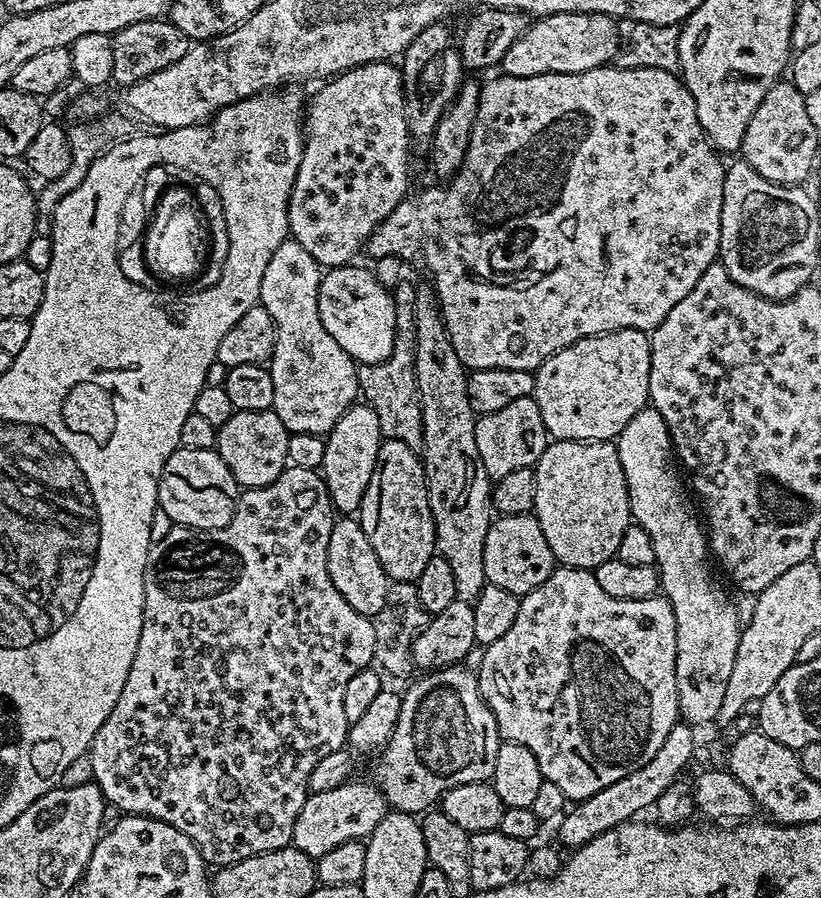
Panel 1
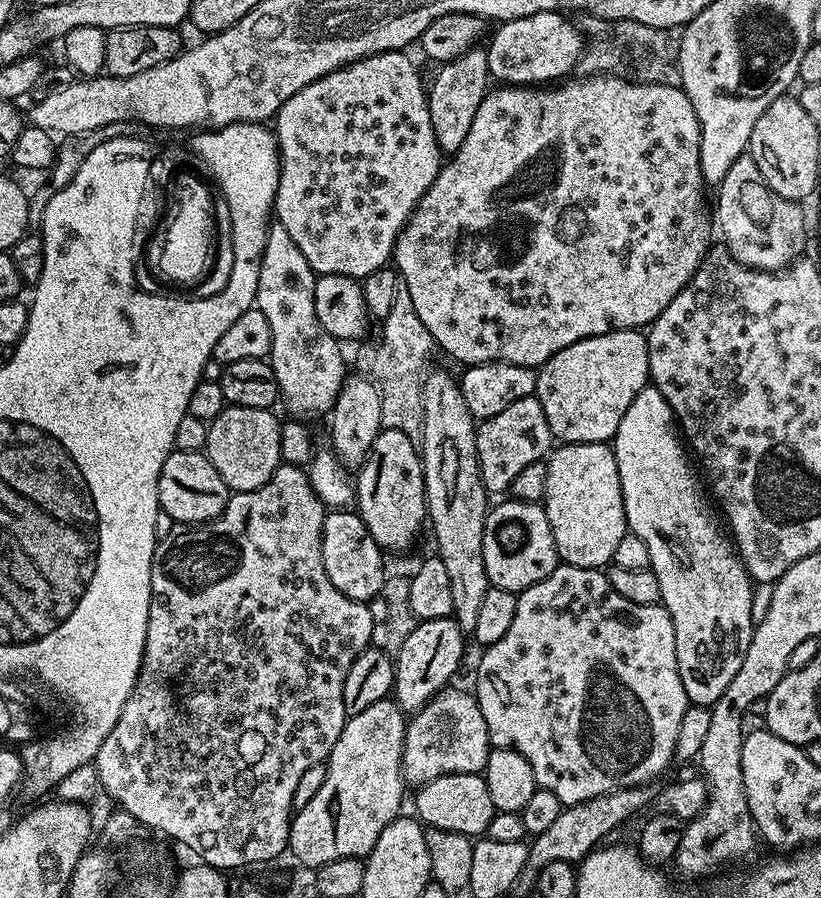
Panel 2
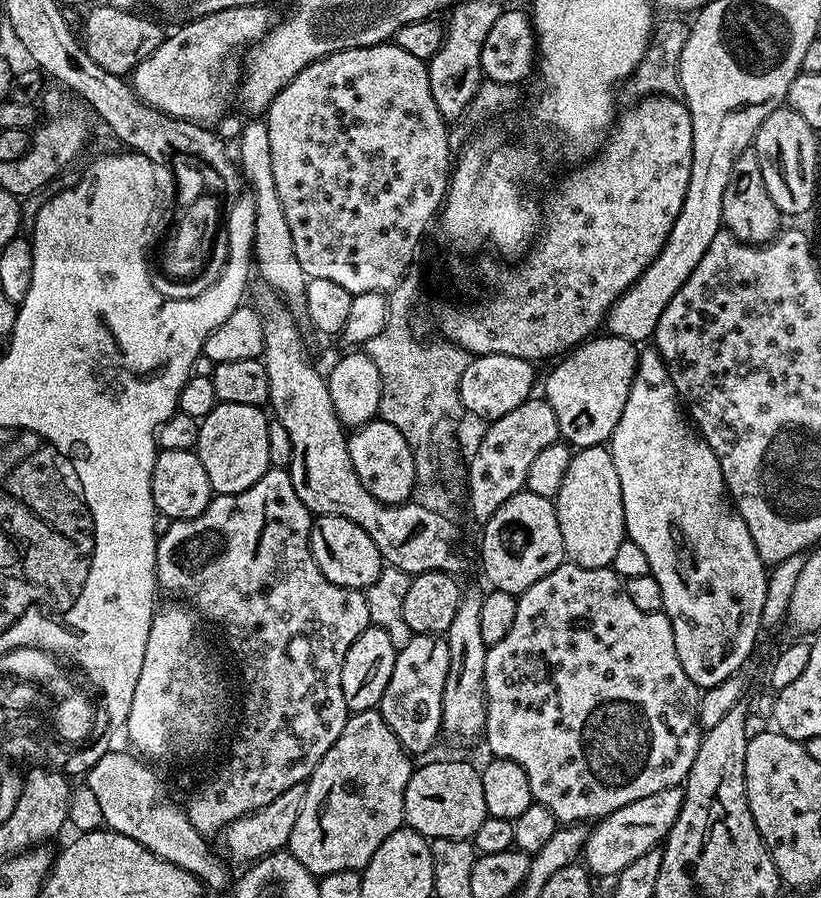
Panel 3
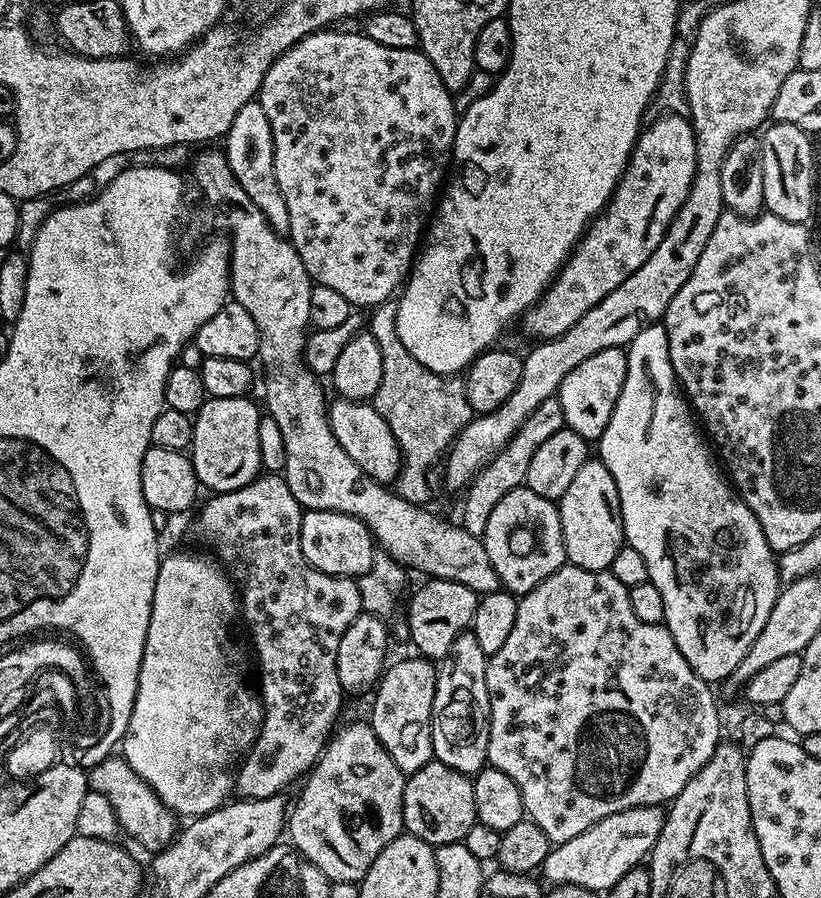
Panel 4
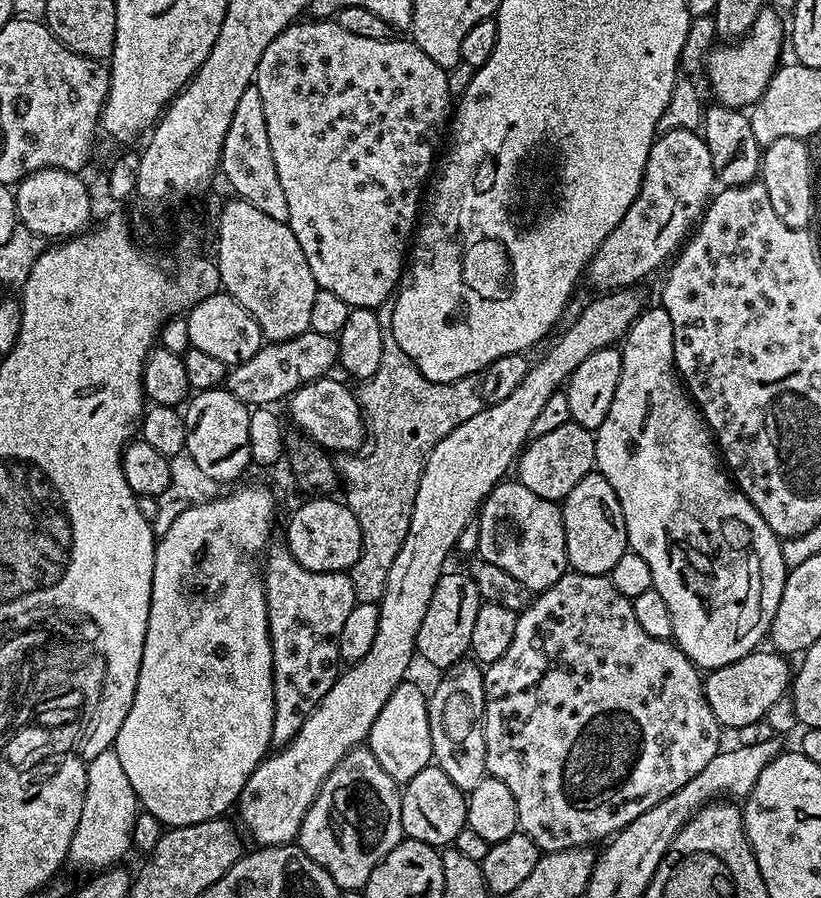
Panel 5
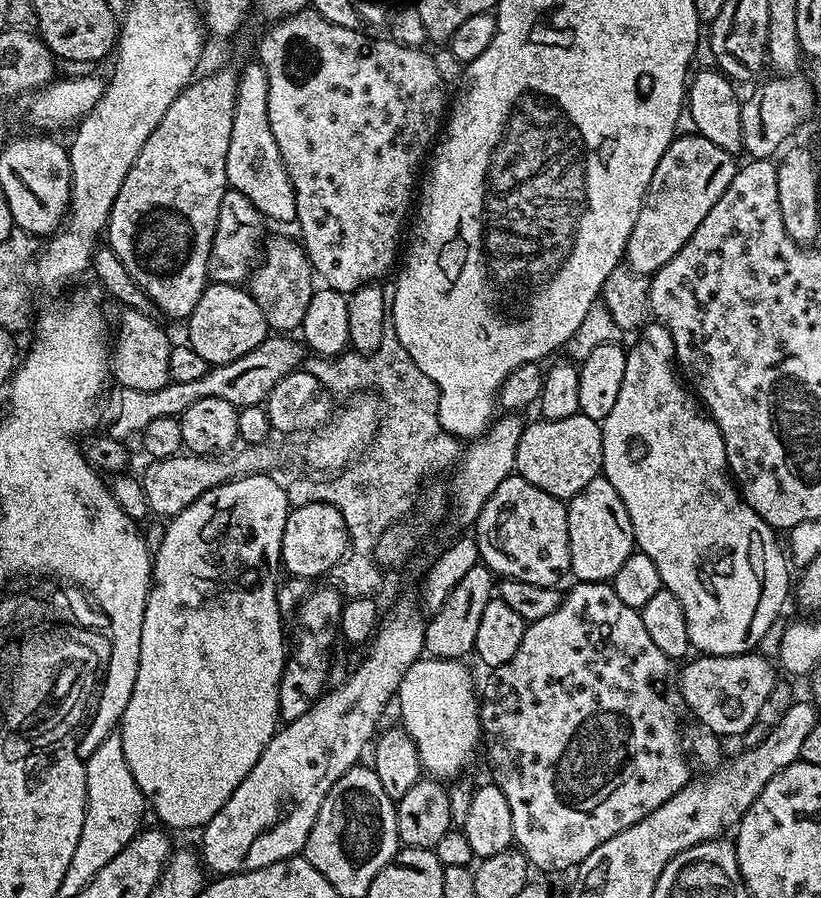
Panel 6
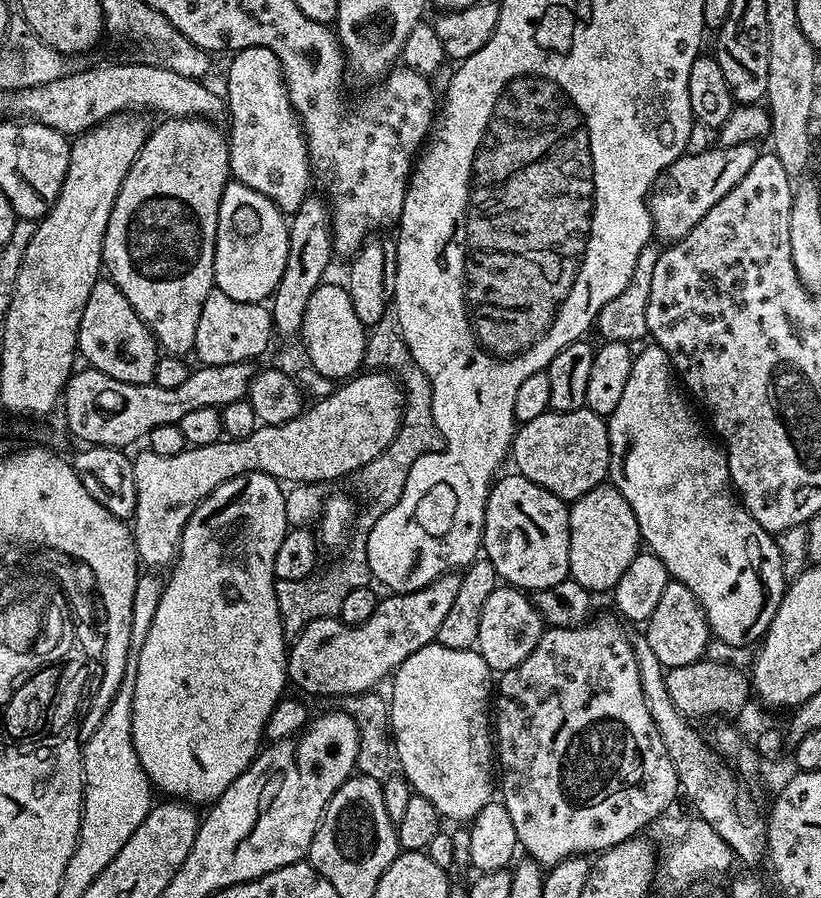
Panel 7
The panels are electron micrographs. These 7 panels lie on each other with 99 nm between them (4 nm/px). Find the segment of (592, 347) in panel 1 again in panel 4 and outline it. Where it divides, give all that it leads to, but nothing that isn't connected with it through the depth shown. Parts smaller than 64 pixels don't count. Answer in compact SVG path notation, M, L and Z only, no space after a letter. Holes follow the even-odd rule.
M607 348L598 350L598 354L593 354L591 358L586 358L579 366L574 366L566 378L562 379L558 391L558 398L562 402L562 414L564 423L574 434L581 436L583 440L589 442L599 441L600 436L606 430L610 422L610 414L614 414L614 406L618 402L618 394L622 394L622 382L626 382L626 362L628 354L624 348Z

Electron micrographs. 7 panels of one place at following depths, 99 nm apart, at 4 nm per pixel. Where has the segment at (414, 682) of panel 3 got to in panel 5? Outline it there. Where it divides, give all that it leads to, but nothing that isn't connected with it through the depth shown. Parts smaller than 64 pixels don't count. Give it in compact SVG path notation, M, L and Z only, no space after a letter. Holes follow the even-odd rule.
M405 682L399 684L386 698L386 706L374 718L374 726L370 726L366 746L378 758L378 766L396 780L397 785L408 783L414 774L433 763L432 739L430 738L430 722L428 721L428 696L416 684Z

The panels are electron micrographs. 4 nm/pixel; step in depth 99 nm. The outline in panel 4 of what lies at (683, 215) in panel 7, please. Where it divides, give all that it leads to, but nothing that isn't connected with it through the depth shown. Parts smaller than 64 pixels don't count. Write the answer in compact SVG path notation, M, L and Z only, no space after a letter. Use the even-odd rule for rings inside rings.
M658 115L641 131L632 159L603 212L588 225L555 280L522 317L524 332L537 341L558 338L610 290L618 290L662 242L670 222L690 194L696 173L696 132L687 116Z

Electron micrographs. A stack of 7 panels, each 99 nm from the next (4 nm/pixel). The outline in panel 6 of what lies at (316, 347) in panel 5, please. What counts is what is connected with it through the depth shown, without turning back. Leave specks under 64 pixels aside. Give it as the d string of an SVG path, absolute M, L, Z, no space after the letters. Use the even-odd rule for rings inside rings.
M284 334L269 335L268 339L254 346L250 354L242 354L242 358L234 358L234 362L209 367L208 372L202 374L202 378L198 378L195 382L177 384L170 382L162 386L162 390L113 387L103 401L104 420L108 423L107 435L114 437L115 440L127 441L128 436L134 435L135 432L136 435L143 433L144 428L150 426L150 422L154 422L154 418L167 416L178 418L187 408L194 406L194 402L202 398L222 398L222 402L230 402L238 410L246 406L263 404L268 399L270 390L274 390L274 386L278 386L278 382L282 382L286 374L297 371L301 363L301 345L299 343L296 345L294 341L288 339L292 338Z

